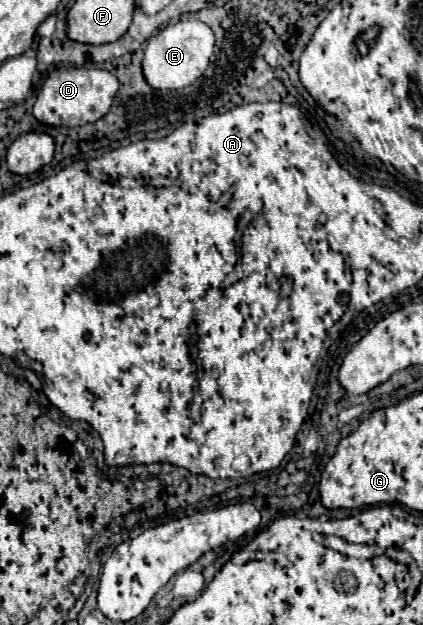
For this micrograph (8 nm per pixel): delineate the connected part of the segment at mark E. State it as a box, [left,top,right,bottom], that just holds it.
[144,18,214,90]

